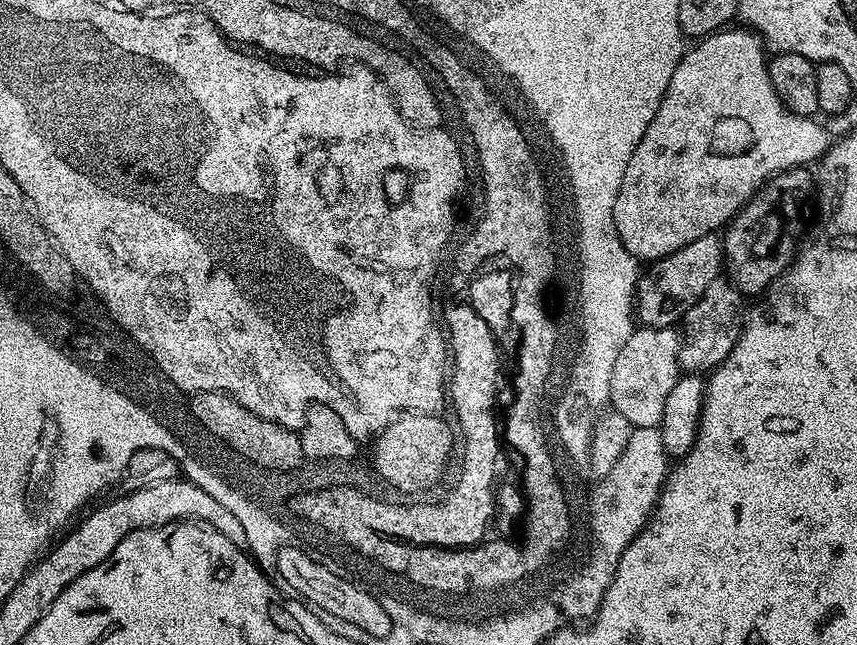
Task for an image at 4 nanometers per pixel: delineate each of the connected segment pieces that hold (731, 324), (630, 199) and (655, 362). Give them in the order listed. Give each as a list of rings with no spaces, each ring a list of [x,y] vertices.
[[[717,278],[706,286],[706,294],[698,298],[693,308],[688,309],[682,317],[682,339],[680,341],[679,367],[688,374],[704,374],[713,366],[728,357],[732,347],[738,342],[744,331],[744,293],[727,278]]]
[[[725,26],[711,36],[703,37],[685,51],[684,57],[666,86],[666,98],[716,98],[716,148],[718,148],[718,214],[652,214],[652,164],[650,164],[650,130],[642,134],[638,146],[626,164],[616,189],[616,201],[612,207],[612,218],[616,232],[620,235],[625,249],[640,262],[655,262],[698,238],[719,233],[724,223],[731,221],[741,211],[740,208],[751,196],[755,197],[760,189],[780,172],[792,168],[811,165],[819,161],[830,147],[830,139],[815,119],[795,116],[785,108],[778,98],[768,77],[769,57],[764,56],[766,45],[751,28]]]
[[[640,326],[624,338],[622,354],[618,354],[614,374],[610,374],[610,404],[614,411],[635,428],[656,428],[675,385],[672,380],[660,380],[660,328]]]

